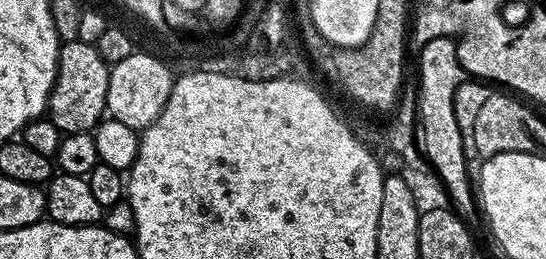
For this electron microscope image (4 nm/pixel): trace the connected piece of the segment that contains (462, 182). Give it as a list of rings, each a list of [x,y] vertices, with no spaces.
[[[439,37],[430,39],[430,43],[419,46],[420,53],[420,89],[418,88],[418,129],[424,132],[422,140],[422,152],[427,160],[427,164],[434,170],[441,185],[447,190],[451,204],[455,212],[461,218],[469,219],[478,213],[478,201],[474,196],[474,186],[468,181],[468,168],[464,158],[464,144],[462,143],[462,131],[458,131],[458,119],[454,115],[454,95],[458,87],[466,80],[464,68],[460,65],[460,60],[456,54],[456,41],[450,37]]]

